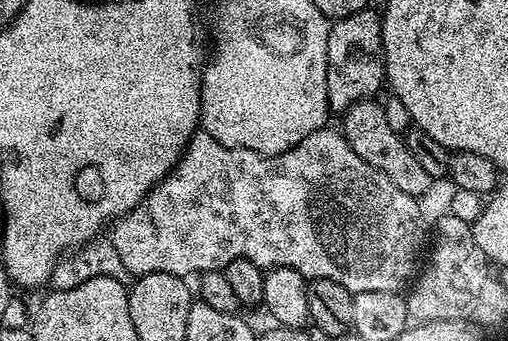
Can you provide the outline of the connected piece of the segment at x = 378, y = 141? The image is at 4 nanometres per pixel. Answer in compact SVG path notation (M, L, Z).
M366 98L355 102L343 113L344 138L351 146L351 150L355 150L355 154L359 154L359 158L363 158L363 162L367 162L367 166L375 166L375 170L387 174L387 178L391 178L391 182L395 182L395 186L399 186L399 190L403 190L403 194L421 198L431 184L431 177L427 174L423 162L419 158L415 158L415 154L411 154L402 133L397 133L393 129L392 122L385 117L384 106L376 104L377 102L376 99Z

